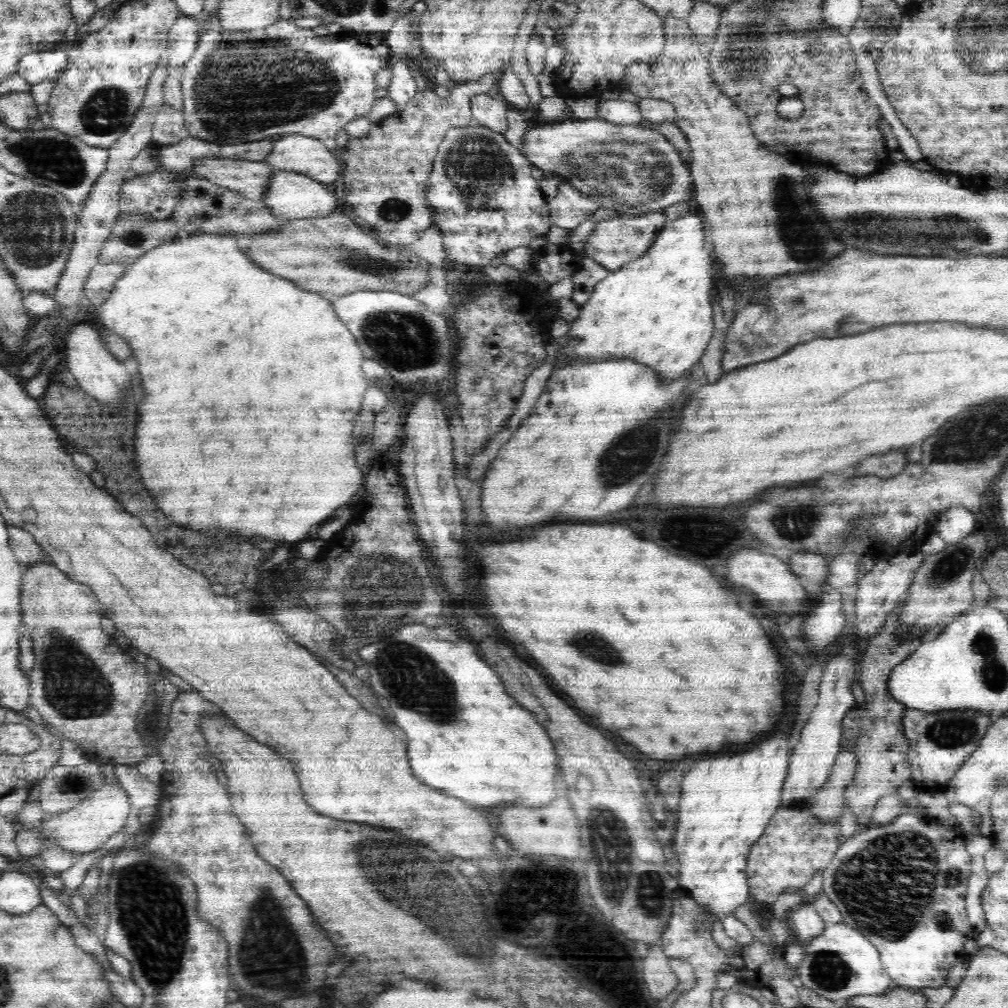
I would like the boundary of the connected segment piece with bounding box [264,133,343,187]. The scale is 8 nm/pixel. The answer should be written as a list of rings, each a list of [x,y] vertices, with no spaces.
[[[294,133],[276,140],[264,161],[274,170],[302,173],[330,187],[343,172],[342,162],[332,152],[315,138]]]

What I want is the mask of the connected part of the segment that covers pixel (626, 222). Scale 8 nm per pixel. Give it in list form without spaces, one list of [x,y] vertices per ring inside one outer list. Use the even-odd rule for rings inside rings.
[[[650,211],[649,213],[630,216],[612,215],[608,220],[602,220],[595,224],[592,234],[585,239],[583,255],[600,263],[609,271],[621,269],[630,262],[646,254],[646,250],[654,244],[658,232],[666,226],[667,216],[663,211]]]

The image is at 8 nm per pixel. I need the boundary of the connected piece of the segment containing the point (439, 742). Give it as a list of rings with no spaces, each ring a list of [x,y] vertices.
[[[412,624],[412,626],[402,626],[402,630],[394,632],[388,638],[383,639],[380,642],[370,644],[366,647],[365,651],[358,655],[358,658],[368,663],[368,675],[370,679],[370,688],[374,688],[376,696],[382,696],[386,698],[388,702],[392,702],[392,712],[394,712],[394,718],[396,718],[396,724],[398,728],[402,728],[408,736],[403,740],[406,742],[406,755],[410,758],[410,764],[412,764],[412,770],[414,774],[428,786],[432,788],[438,788],[442,790],[446,796],[456,796],[456,798],[462,798],[470,804],[476,804],[476,806],[496,806],[496,804],[526,804],[526,806],[532,806],[532,808],[540,808],[540,806],[546,806],[548,802],[552,802],[556,798],[556,774],[558,774],[558,764],[560,764],[560,758],[558,754],[554,752],[554,744],[552,740],[548,738],[546,730],[542,726],[538,726],[534,714],[530,714],[528,710],[522,710],[504,690],[496,670],[492,670],[492,666],[488,666],[487,662],[483,659],[478,651],[478,648],[474,642],[468,639],[468,642],[460,640],[456,632],[442,633],[432,632],[430,628],[426,628],[424,624]]]

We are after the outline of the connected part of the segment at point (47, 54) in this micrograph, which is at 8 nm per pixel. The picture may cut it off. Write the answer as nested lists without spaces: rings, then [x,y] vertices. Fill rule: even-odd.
[[[67,48],[49,49],[26,54],[19,62],[20,74],[31,85],[57,78],[57,74],[68,64]]]

